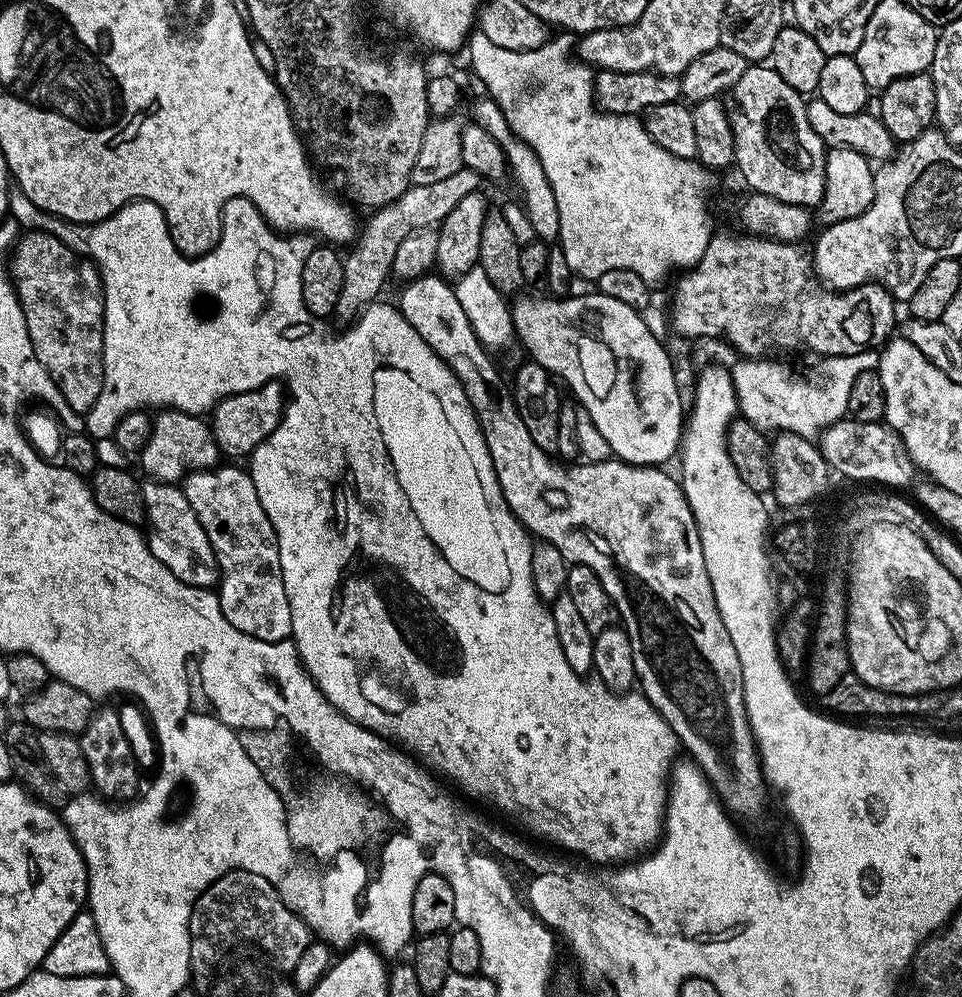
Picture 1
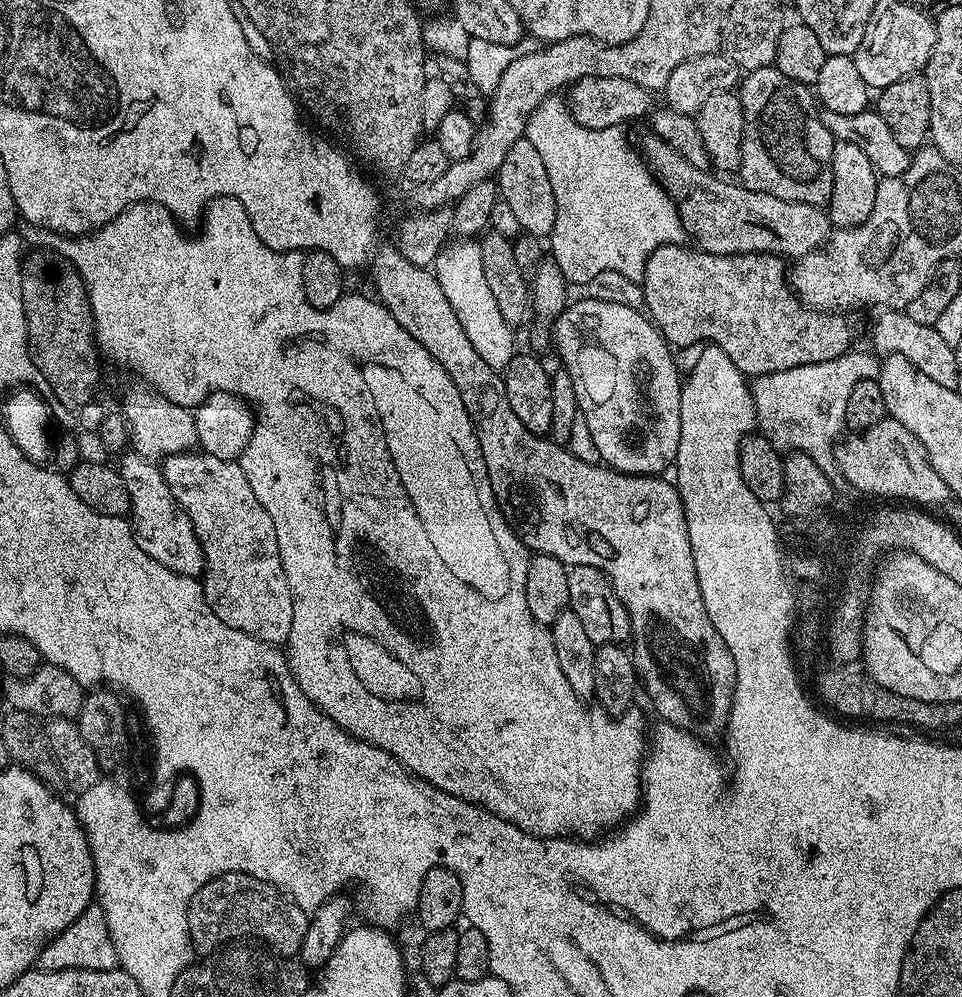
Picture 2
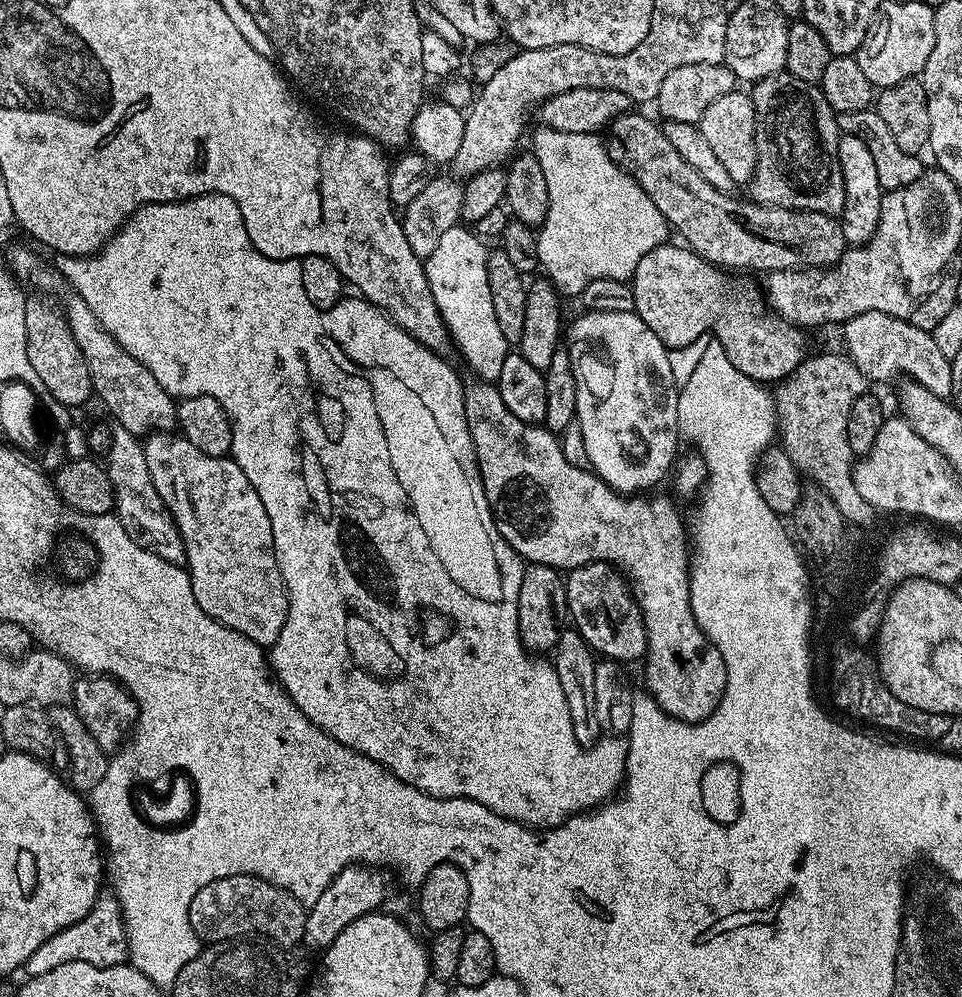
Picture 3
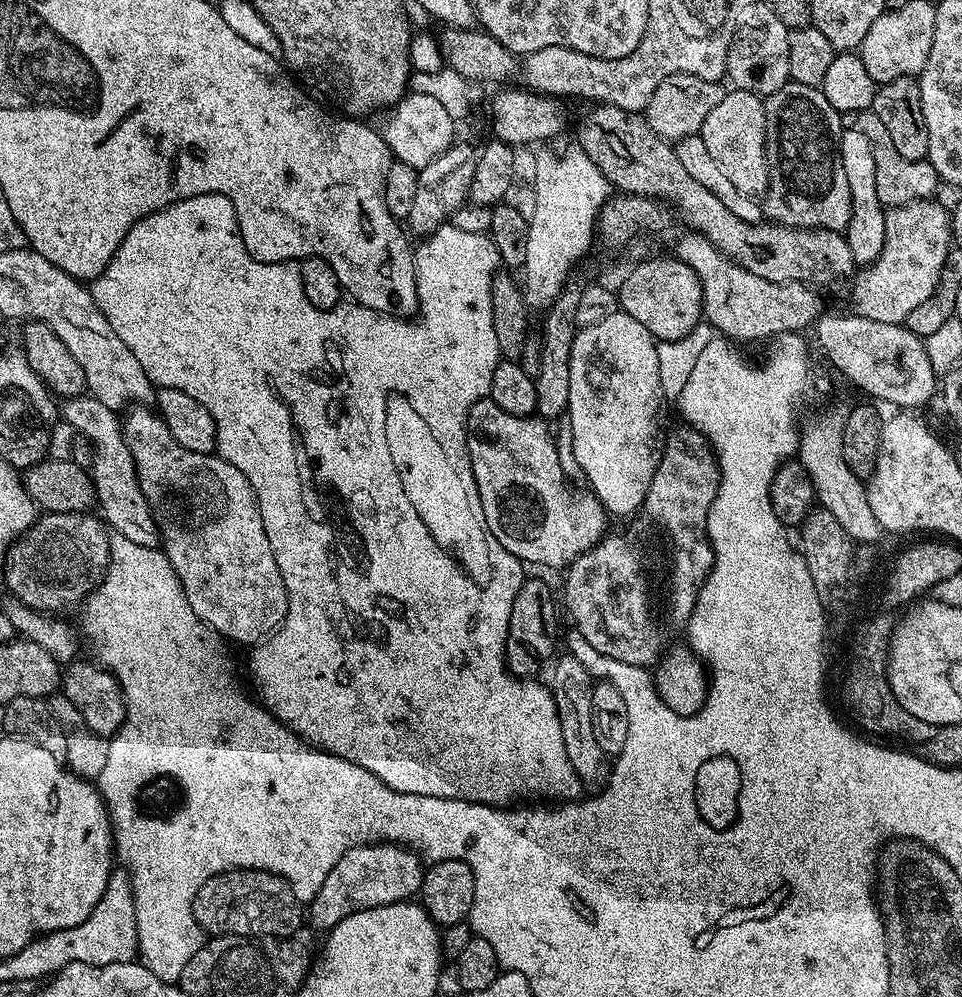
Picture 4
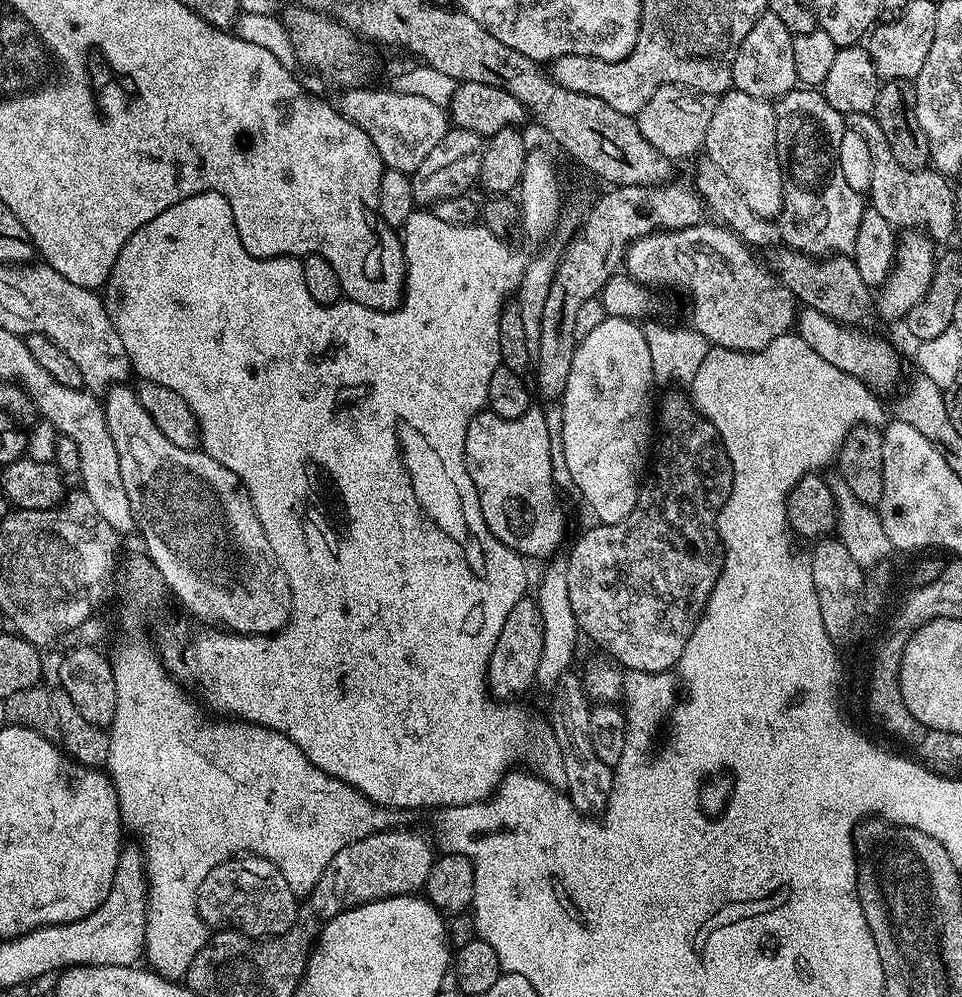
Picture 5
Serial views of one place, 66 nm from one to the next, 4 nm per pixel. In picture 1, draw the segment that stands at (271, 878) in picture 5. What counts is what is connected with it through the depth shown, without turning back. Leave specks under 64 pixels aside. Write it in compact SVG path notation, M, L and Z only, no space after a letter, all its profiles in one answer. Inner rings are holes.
M233 870L213 882L196 899L188 925L192 939L191 975L208 981L213 979L212 967L220 960L220 944L257 944L277 969L295 970L298 958L302 958L314 940L307 922L285 906L274 886L266 878L246 870Z

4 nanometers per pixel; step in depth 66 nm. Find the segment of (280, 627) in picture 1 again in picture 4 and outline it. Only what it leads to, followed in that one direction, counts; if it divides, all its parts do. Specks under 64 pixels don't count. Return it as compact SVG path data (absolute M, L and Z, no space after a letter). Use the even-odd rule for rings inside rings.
M132 406L127 409L127 412L128 417L126 415L123 417L122 427L126 442L130 446L130 454L136 463L136 473L140 479L142 494L156 518L156 530L162 541L162 550L168 555L168 561L171 562L172 568L178 574L178 578L182 582L182 590L186 594L194 614L203 624L210 625L218 635L223 636L225 641L237 640L240 644L255 646L260 641L267 640L284 623L288 609L288 591L284 585L284 575L278 570L278 562L274 562L274 550L270 550L270 538L266 534L266 526L262 526L260 507L246 474L242 474L242 470L238 470L238 466L230 466L230 462L226 462L218 454L198 454L194 450L186 450L186 446L177 442L174 434L170 434L164 419L151 407Z

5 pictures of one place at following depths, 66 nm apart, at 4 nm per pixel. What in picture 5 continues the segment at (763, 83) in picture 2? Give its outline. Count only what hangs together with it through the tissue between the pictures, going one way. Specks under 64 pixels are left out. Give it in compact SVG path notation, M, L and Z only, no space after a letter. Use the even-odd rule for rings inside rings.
M797 86L775 101L776 149L782 174L784 204L778 217L778 236L787 247L805 256L823 258L848 254L861 239L860 223L866 200L848 185L840 169L840 143L846 116L830 106L823 91Z

